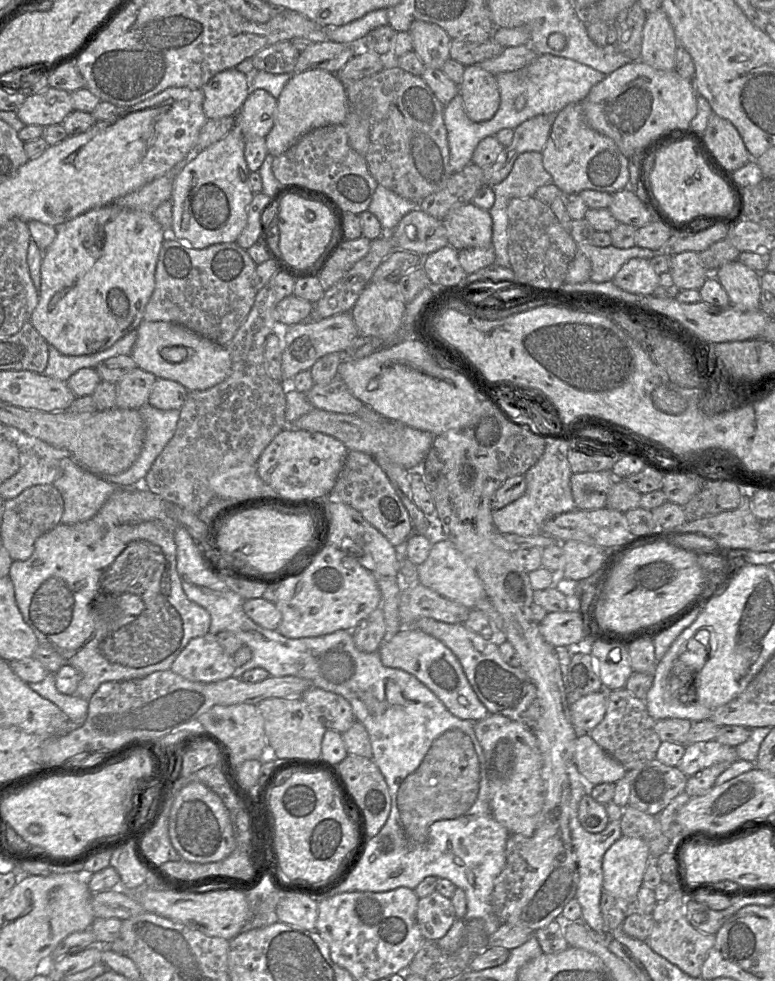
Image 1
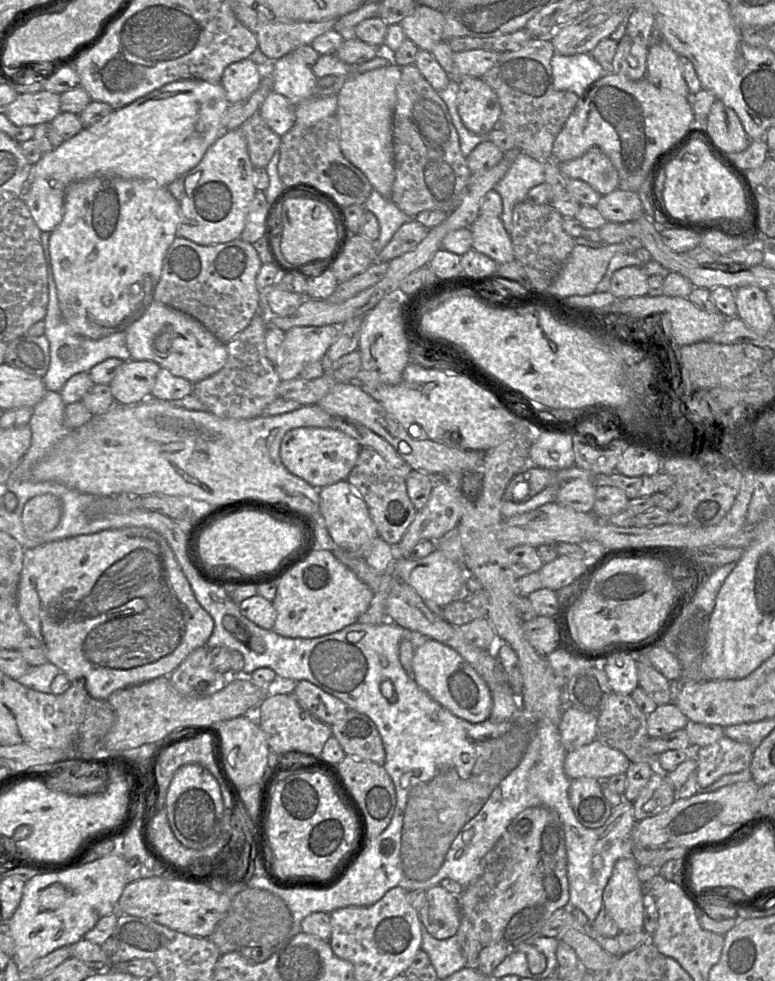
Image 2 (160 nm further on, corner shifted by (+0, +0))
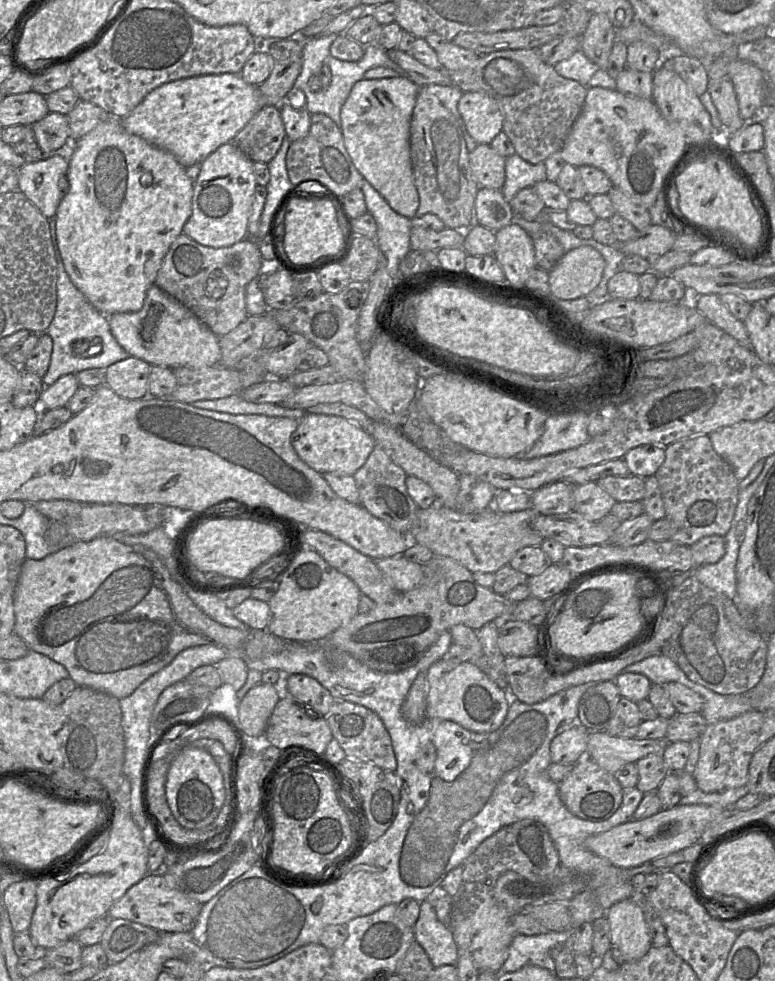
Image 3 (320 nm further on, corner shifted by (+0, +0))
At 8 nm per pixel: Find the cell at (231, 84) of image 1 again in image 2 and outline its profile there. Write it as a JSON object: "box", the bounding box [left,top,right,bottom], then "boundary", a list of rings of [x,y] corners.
{"box":[220,58,263,104],"boundary":[[[249,58],[226,67],[220,80],[227,100],[233,104],[254,93],[263,78],[263,69]]]}

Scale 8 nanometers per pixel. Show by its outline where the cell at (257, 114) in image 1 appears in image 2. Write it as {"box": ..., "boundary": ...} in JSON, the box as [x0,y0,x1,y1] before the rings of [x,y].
{"box":[259,91,295,136],"boundary":[[[271,91],[260,106],[259,114],[277,135],[283,136],[295,124],[295,107],[285,96]]]}

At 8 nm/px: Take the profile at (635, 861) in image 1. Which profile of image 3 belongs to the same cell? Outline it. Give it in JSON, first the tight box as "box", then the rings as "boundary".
{"box":[606,898,652,962],"boundary":[[[634,898],[613,904],[606,912],[611,947],[622,953],[625,962],[641,959],[652,947],[643,907]]]}

